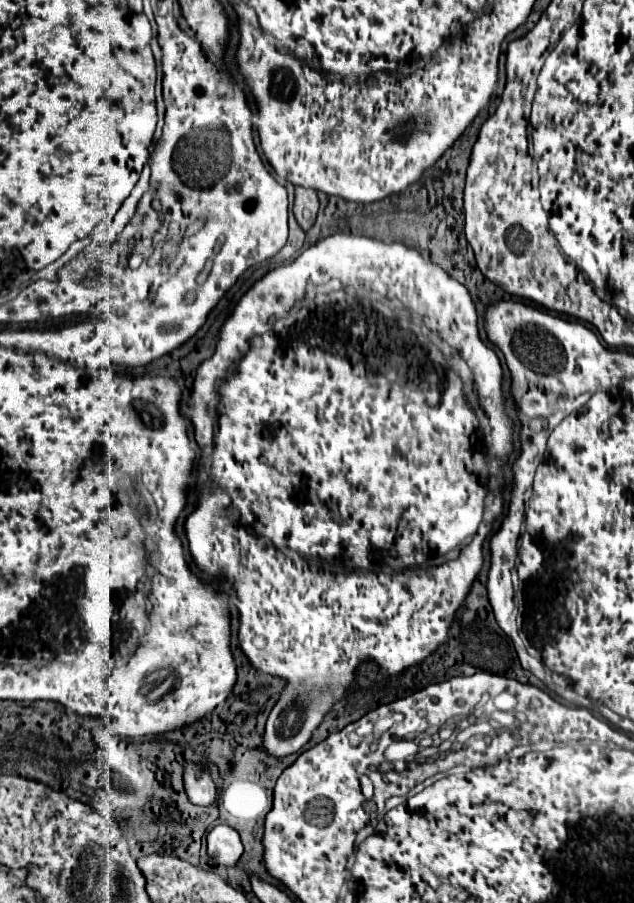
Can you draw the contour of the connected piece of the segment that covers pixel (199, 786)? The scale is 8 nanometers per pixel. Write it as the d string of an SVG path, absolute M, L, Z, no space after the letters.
M189 763L183 779L185 779L185 789L187 789L191 803L201 805L201 807L209 807L215 803L215 799L217 799L215 783L211 781L209 773L205 773L199 765Z

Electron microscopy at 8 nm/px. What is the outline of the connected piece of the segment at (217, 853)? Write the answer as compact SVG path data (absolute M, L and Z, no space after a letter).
M215 825L207 835L207 855L213 865L233 867L243 855L239 833L229 825Z

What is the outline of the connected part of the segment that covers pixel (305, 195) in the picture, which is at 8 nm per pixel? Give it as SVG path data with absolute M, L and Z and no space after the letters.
M295 187L295 201L293 201L293 213L297 223L301 225L303 231L309 231L309 227L315 223L319 211L319 199L317 191L305 189L305 187Z

